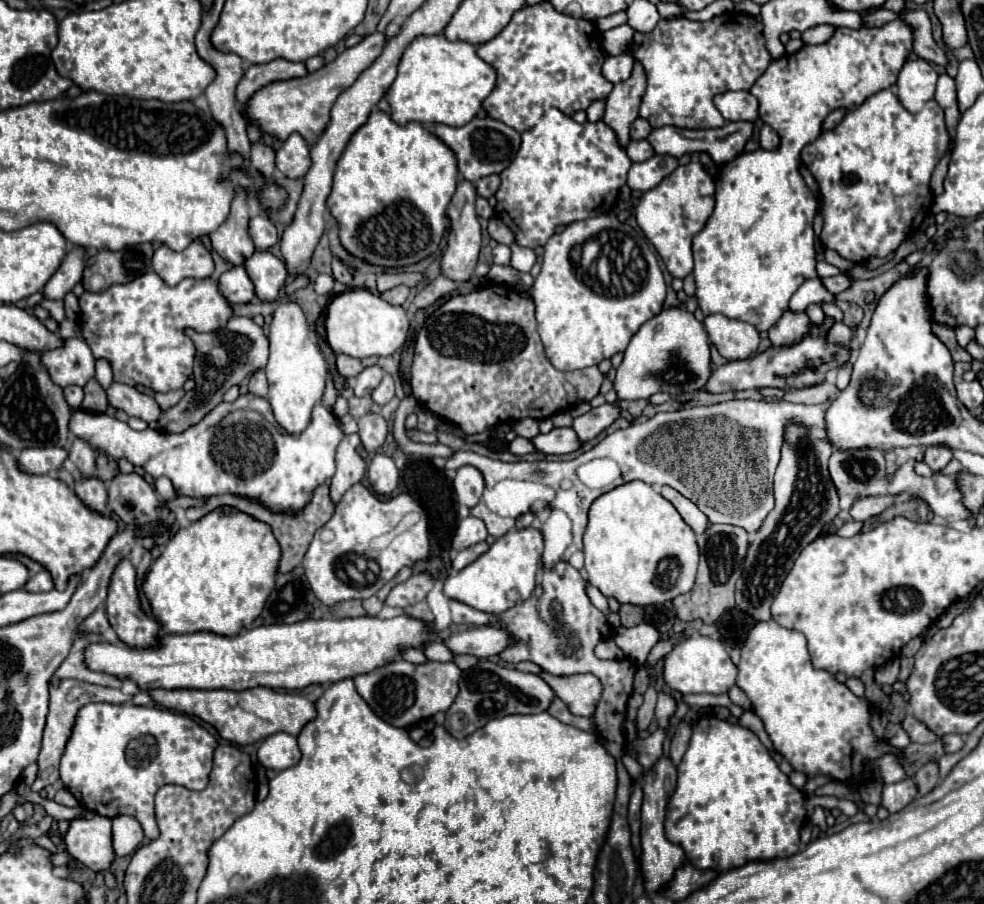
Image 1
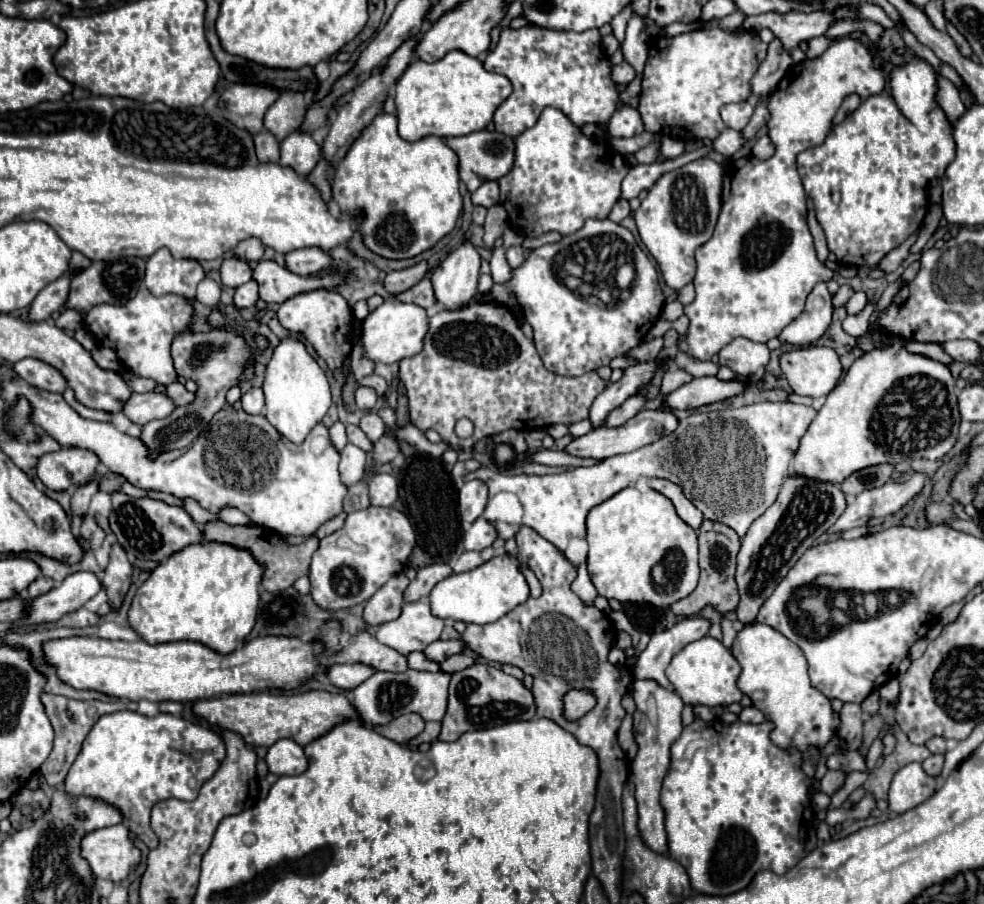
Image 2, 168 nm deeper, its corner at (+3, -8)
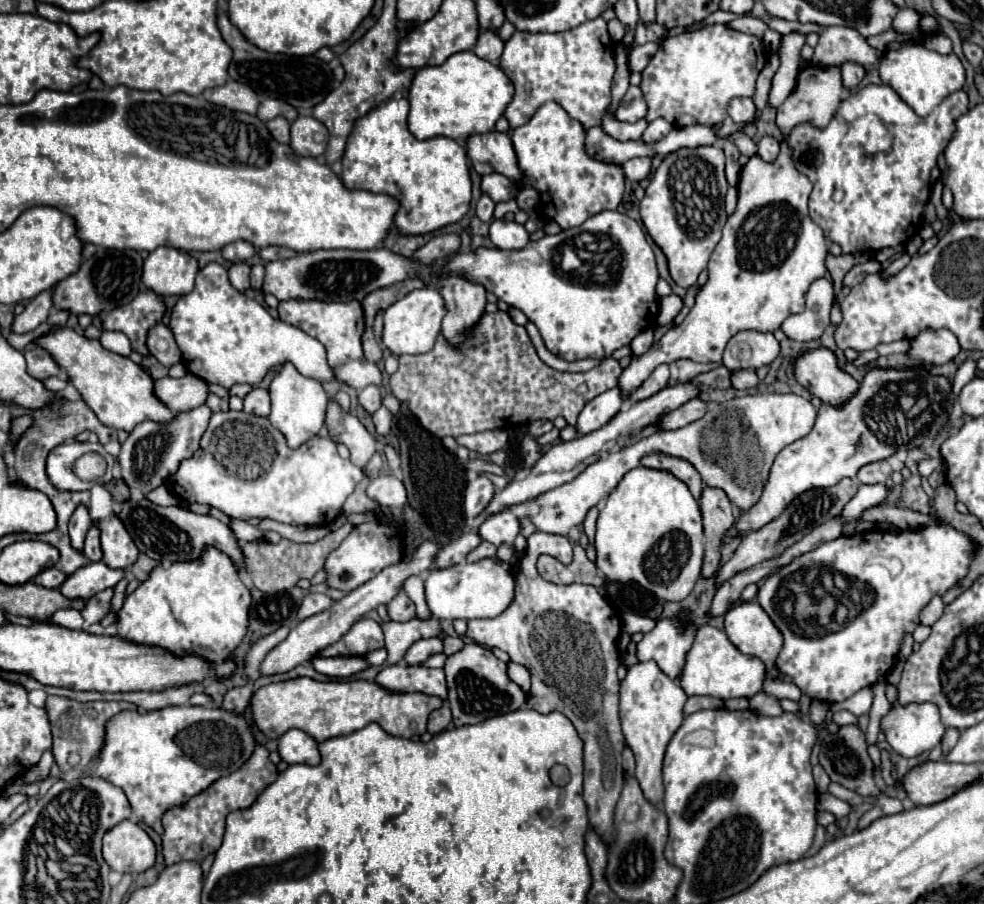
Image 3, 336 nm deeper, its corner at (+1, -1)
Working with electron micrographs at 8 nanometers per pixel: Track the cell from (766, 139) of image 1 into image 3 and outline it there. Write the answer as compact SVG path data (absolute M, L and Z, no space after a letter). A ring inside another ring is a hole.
M762 137L760 143L758 143L758 157L762 157L764 161L774 161L776 155L780 151L780 145L778 145L778 139L774 137Z

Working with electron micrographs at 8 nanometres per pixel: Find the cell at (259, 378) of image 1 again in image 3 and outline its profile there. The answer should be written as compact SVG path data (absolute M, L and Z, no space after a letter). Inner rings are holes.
M254 387L246 397L244 397L244 411L254 413L254 415L268 415L270 413L270 397L266 389Z

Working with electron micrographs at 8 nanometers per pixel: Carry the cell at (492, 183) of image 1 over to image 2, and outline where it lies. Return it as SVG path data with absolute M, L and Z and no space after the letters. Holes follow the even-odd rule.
M484 182L476 192L472 192L472 202L478 206L484 206L484 208L498 204L498 200L500 200L498 182Z

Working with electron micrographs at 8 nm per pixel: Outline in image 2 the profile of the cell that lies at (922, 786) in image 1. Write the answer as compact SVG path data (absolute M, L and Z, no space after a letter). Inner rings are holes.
M932 754L930 758L926 758L922 762L924 770L930 774L930 776L940 776L942 772L942 766L944 766L944 754Z

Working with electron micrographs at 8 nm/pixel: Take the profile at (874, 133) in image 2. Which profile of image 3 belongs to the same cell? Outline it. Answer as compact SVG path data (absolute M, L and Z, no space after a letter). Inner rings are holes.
M866 85L854 93L850 93L848 99L844 99L836 111L836 115L832 117L832 121L828 123L826 129L814 129L812 125L808 123L802 123L798 127L792 129L792 135L790 135L790 147L794 149L794 165L800 173L804 173L810 183L814 185L812 193L810 193L810 219L814 223L818 223L824 231L824 235L832 241L832 243L838 243L842 247L844 253L862 253L862 251L880 251L884 247L894 247L894 245L902 245L906 243L912 235L916 235L920 231L920 217L922 217L922 209L924 205L928 203L928 197L930 197L930 185L928 185L928 179L930 179L930 171L936 167L936 159L940 153L944 153L946 145L952 141L954 133L956 133L956 119L960 115L964 115L964 111L968 111L968 95L964 91L956 91L952 95L948 95L928 117L918 117L900 97L898 93L890 87L890 85Z

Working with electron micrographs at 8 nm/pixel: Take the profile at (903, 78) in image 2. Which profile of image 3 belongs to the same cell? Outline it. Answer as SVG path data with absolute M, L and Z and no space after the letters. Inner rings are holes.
M920 43L902 45L896 51L886 51L880 59L880 77L884 85L890 85L904 103L908 103L916 115L926 117L942 99L950 93L962 89L964 85L964 67L960 59L952 55L938 55L936 51L924 49Z

